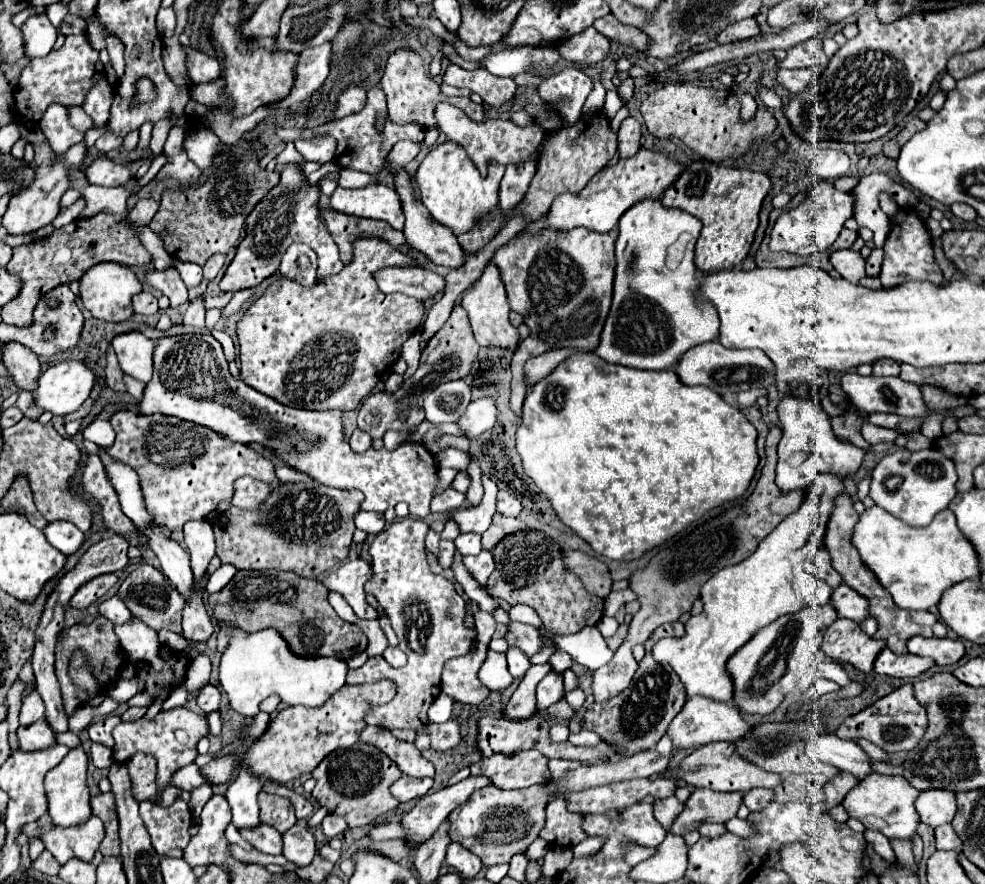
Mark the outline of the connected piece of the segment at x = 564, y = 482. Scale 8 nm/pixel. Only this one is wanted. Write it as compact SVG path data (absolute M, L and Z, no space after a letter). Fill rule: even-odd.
M574 353L566 361L562 361L548 377L538 381L524 399L522 409L522 423L516 431L516 451L522 459L524 473L536 483L536 487L548 497L556 515L566 523L578 537L582 537L596 553L614 559L614 561L634 561L640 559L650 549L661 547L669 540L680 535L682 531L698 521L702 521L706 514L714 507L730 503L748 489L756 465L756 429L744 417L744 413L728 403L722 401L718 393L708 387L688 387L678 381L674 371L642 371L632 367L620 367L606 363L604 359L590 355L590 353ZM548 403L562 403L560 411L554 411Z

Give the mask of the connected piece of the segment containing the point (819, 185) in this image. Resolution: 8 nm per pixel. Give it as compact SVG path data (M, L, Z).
M816 181L810 191L808 199L798 207L782 213L772 229L770 235L770 249L772 251L786 251L794 255L812 255L816 251L826 251L838 237L846 219L854 217L854 197L852 193L842 193L830 181Z

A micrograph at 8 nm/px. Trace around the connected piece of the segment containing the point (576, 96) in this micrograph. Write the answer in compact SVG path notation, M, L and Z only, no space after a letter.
M562 67L548 75L538 85L536 93L548 105L558 105L558 113L564 121L576 121L582 115L584 101L592 91L592 81L586 75L578 75L574 67Z

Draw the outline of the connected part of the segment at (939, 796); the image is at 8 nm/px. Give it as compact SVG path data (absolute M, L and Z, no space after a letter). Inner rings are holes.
M930 789L922 791L916 799L916 811L920 815L920 821L938 827L944 823L950 823L956 813L956 799L952 791L944 789Z

